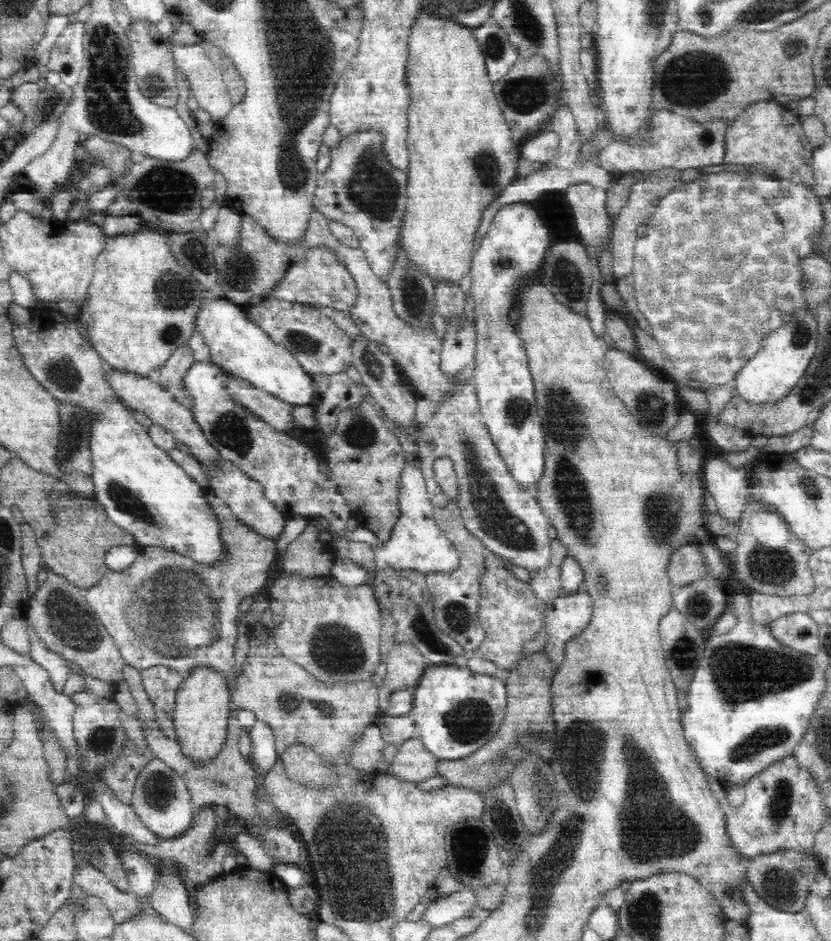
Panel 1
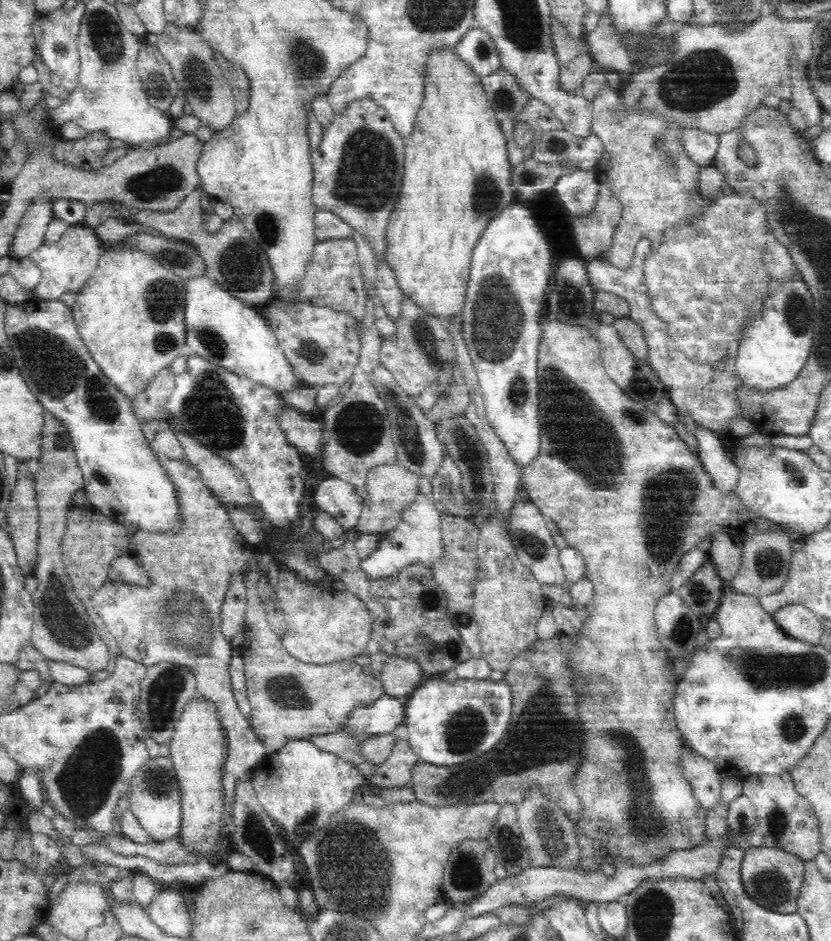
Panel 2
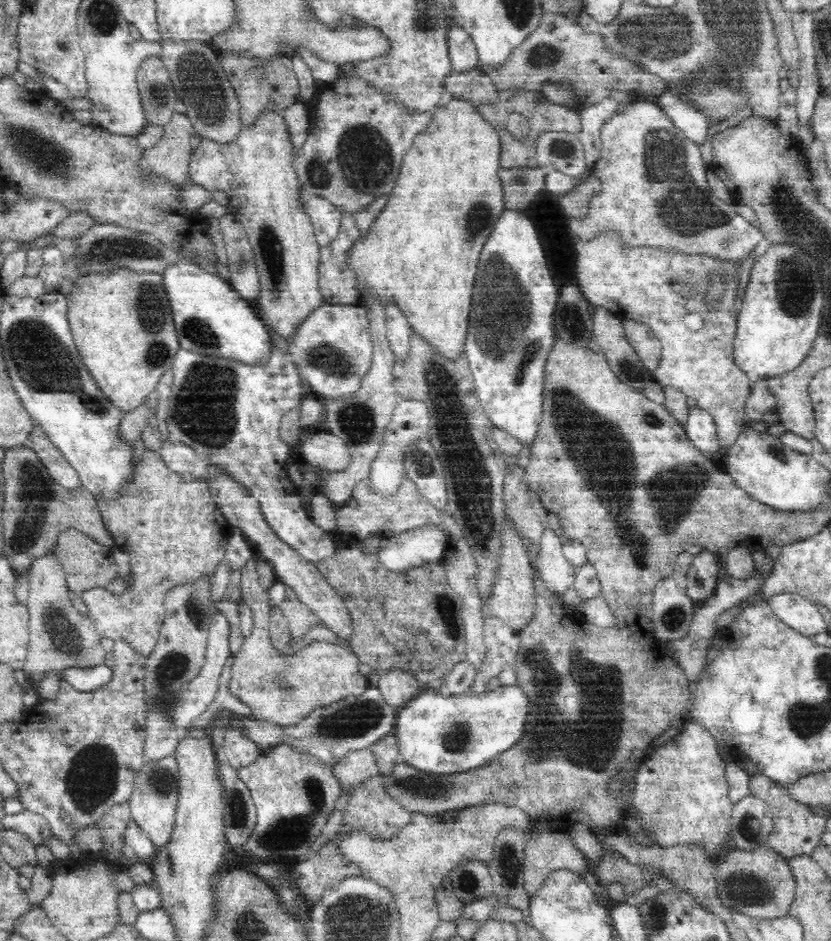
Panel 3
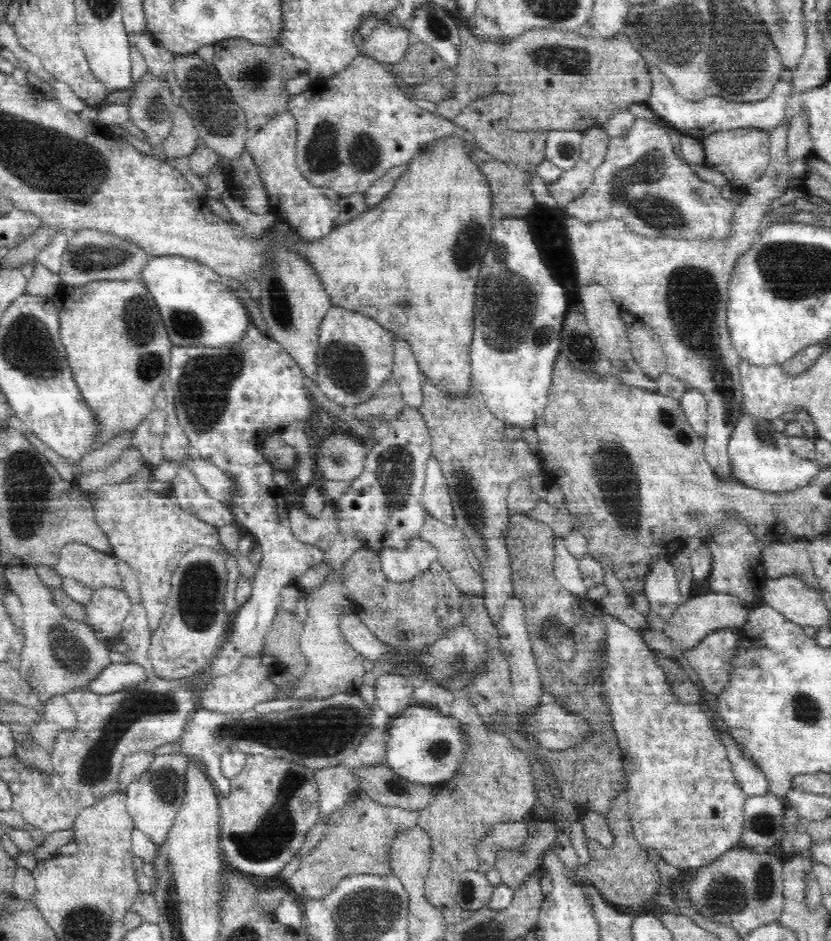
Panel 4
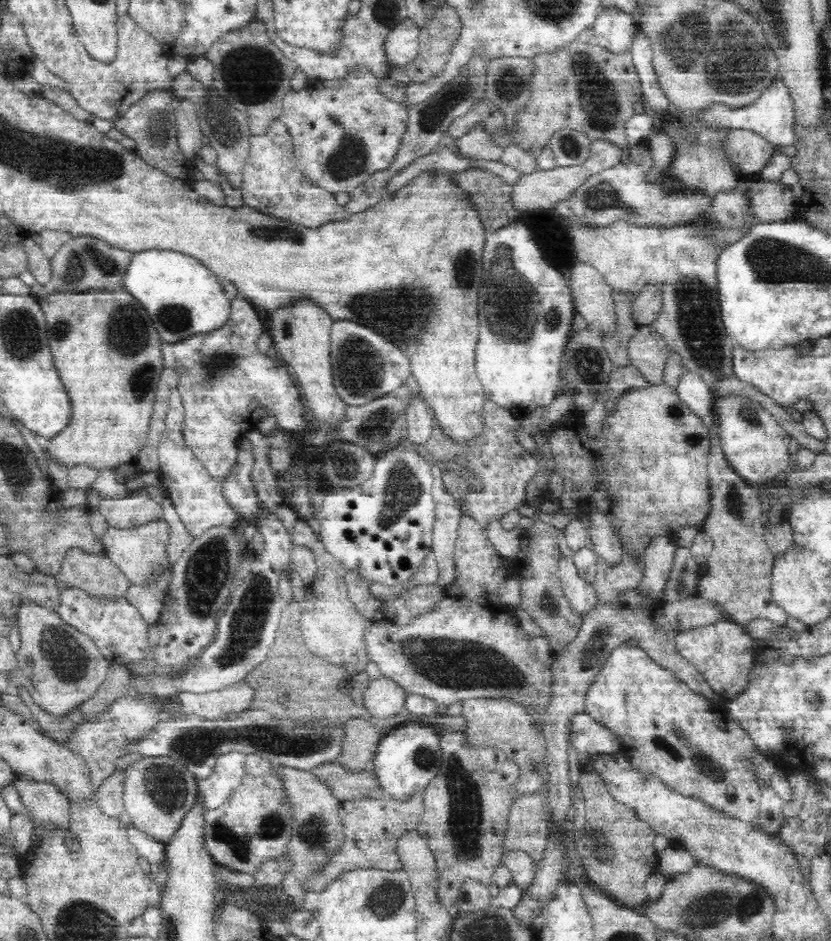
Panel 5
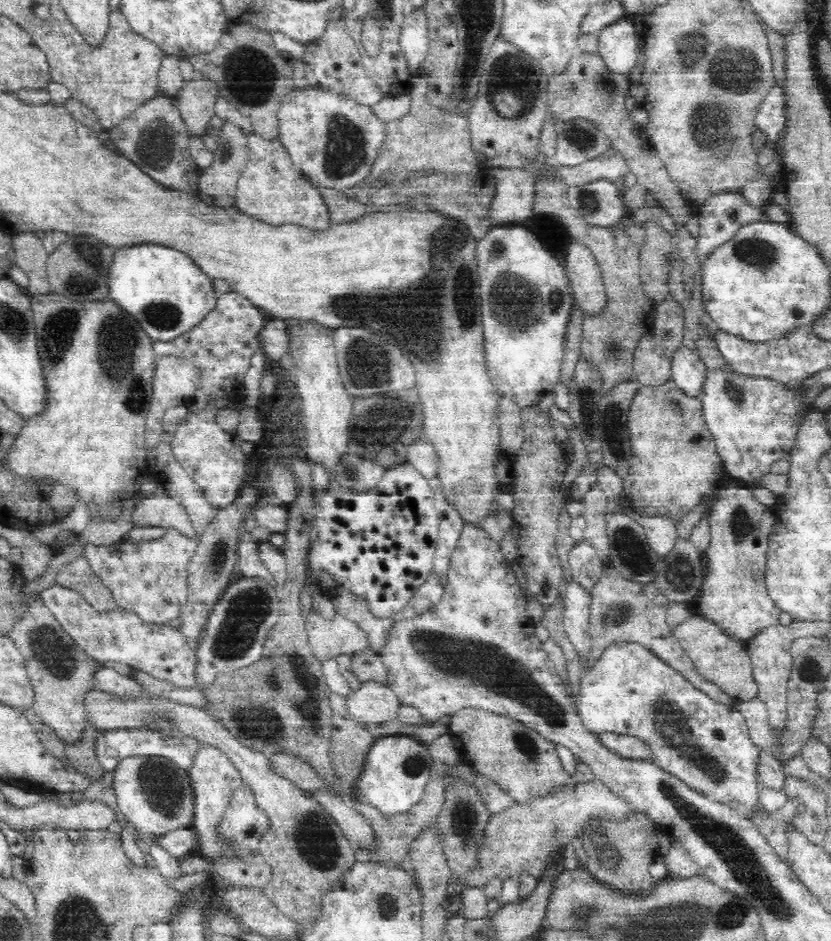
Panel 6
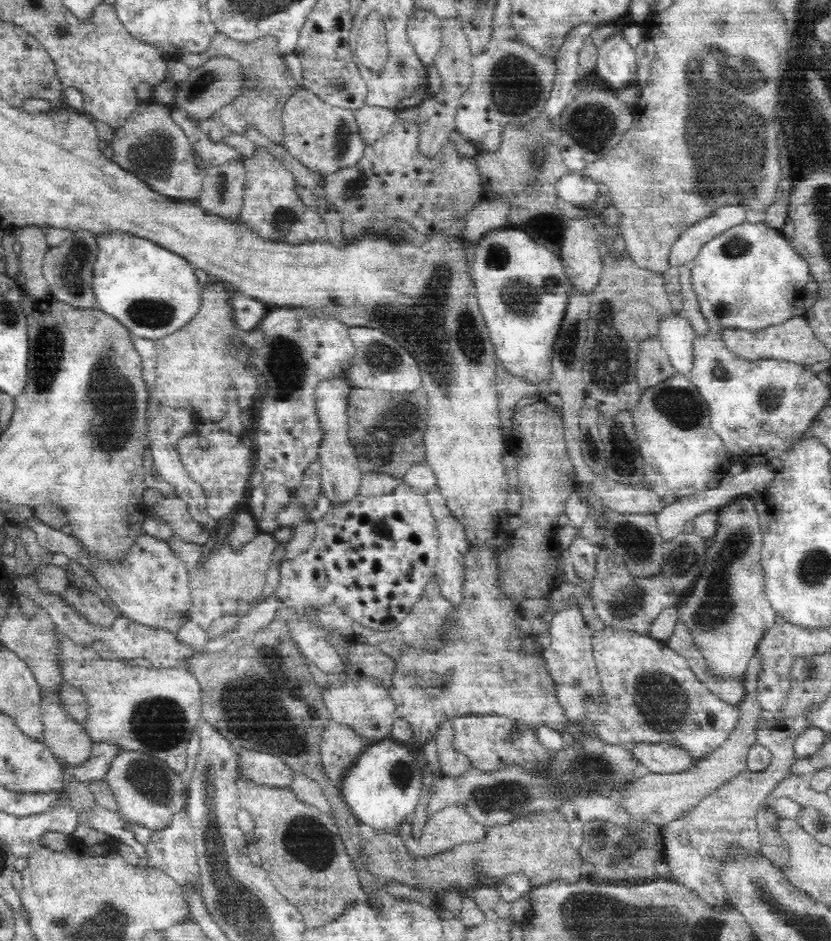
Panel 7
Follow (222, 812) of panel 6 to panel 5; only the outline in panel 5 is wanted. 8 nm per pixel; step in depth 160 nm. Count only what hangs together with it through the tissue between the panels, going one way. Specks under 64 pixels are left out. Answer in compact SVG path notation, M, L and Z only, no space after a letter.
M240 751L218 754L208 776L196 777L197 802L202 812L219 809L240 784L247 755Z

